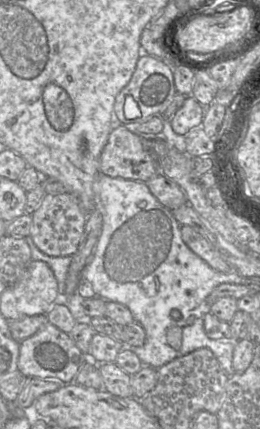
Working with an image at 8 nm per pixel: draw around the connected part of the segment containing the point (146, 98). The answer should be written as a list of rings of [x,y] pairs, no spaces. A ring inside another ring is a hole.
[[[154,56],[139,57],[129,83],[116,96],[113,111],[123,125],[129,122],[142,123],[152,116],[162,115],[176,94],[173,68]],[[128,96],[132,96],[141,109],[141,116],[134,120],[127,118],[124,113],[124,104]]]

